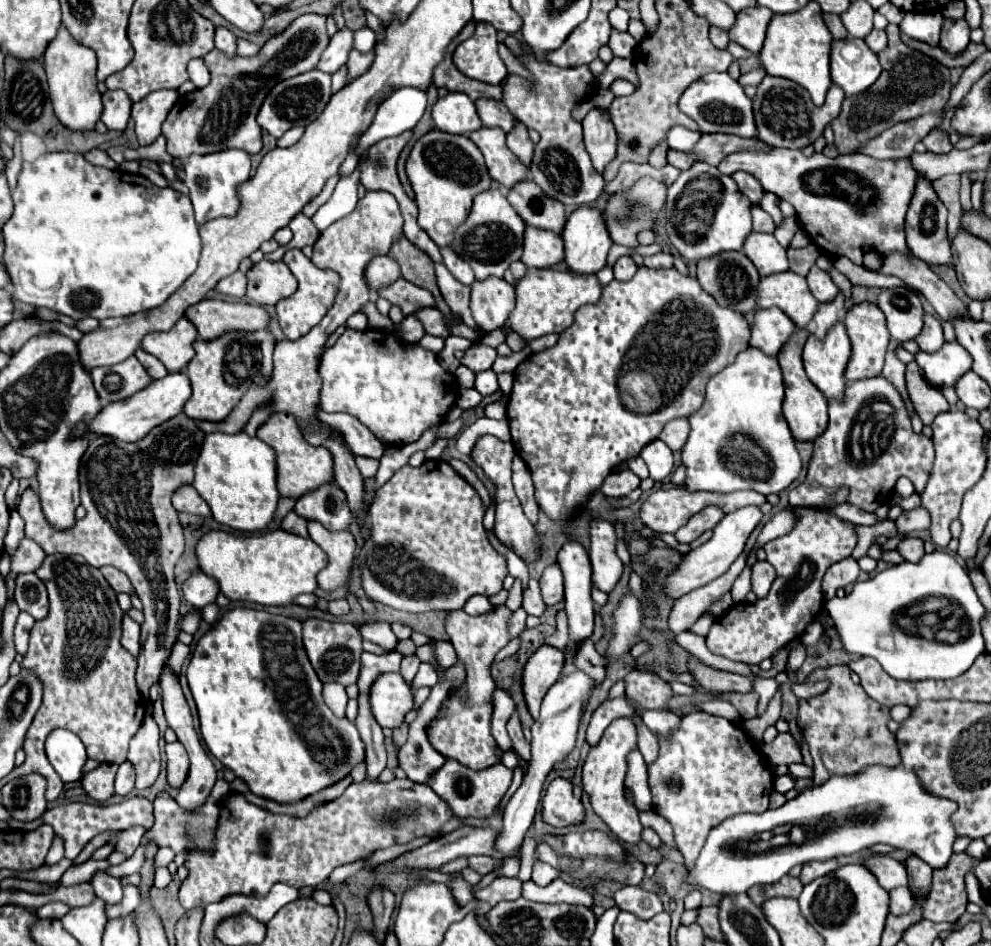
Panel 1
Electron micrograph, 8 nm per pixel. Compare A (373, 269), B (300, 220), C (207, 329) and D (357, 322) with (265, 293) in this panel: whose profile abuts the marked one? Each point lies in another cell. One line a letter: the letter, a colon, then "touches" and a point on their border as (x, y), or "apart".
A: apart
B: touches (272, 260)
C: touches (253, 303)
D: apart

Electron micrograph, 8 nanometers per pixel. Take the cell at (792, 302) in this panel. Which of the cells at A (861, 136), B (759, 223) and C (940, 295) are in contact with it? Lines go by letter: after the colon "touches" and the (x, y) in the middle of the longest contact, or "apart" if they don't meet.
A: apart
B: apart
C: apart

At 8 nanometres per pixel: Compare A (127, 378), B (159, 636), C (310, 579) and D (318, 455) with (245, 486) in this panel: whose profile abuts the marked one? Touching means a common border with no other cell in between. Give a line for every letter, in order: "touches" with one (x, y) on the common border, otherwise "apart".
A: apart
B: touches (196, 459)
C: touches (256, 532)
D: touches (275, 462)

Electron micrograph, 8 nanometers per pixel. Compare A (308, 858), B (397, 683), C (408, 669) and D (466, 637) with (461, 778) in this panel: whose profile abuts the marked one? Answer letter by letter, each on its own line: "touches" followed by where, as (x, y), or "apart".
A: touches (440, 797)
B: apart
C: apart
D: touches (470, 767)

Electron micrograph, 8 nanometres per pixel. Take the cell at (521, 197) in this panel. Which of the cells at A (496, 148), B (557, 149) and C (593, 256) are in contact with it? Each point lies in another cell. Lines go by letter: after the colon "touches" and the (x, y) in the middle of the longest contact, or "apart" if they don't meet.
A: touches (517, 183)
B: touches (547, 194)
C: touches (564, 224)

